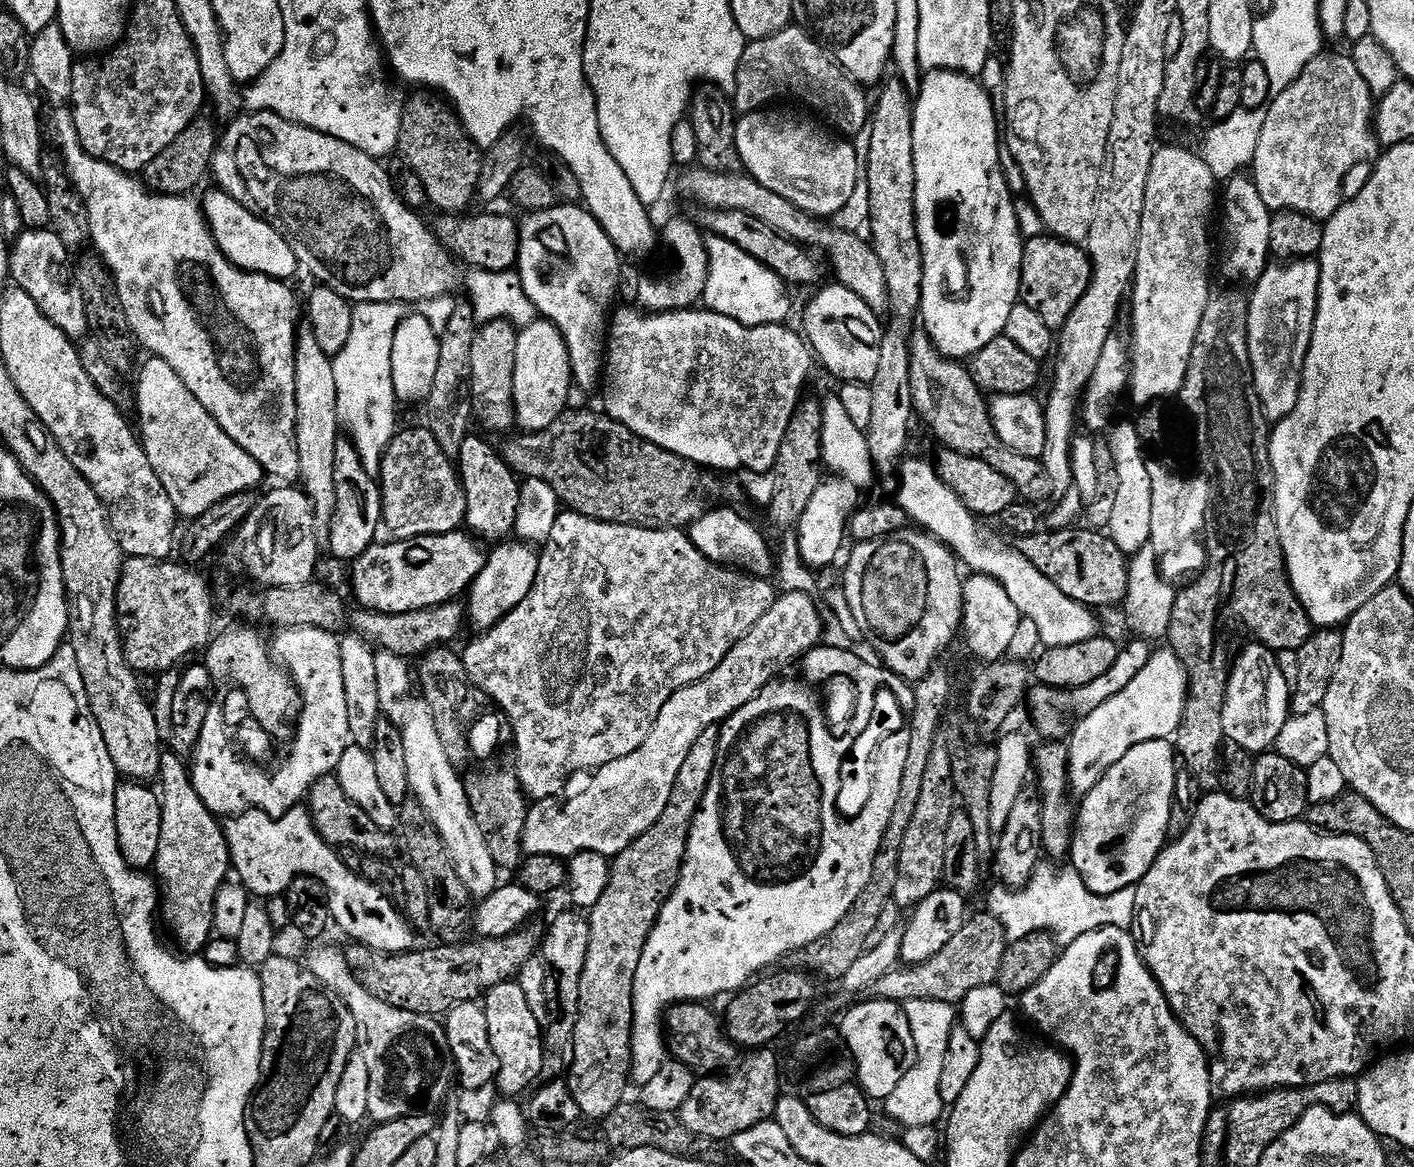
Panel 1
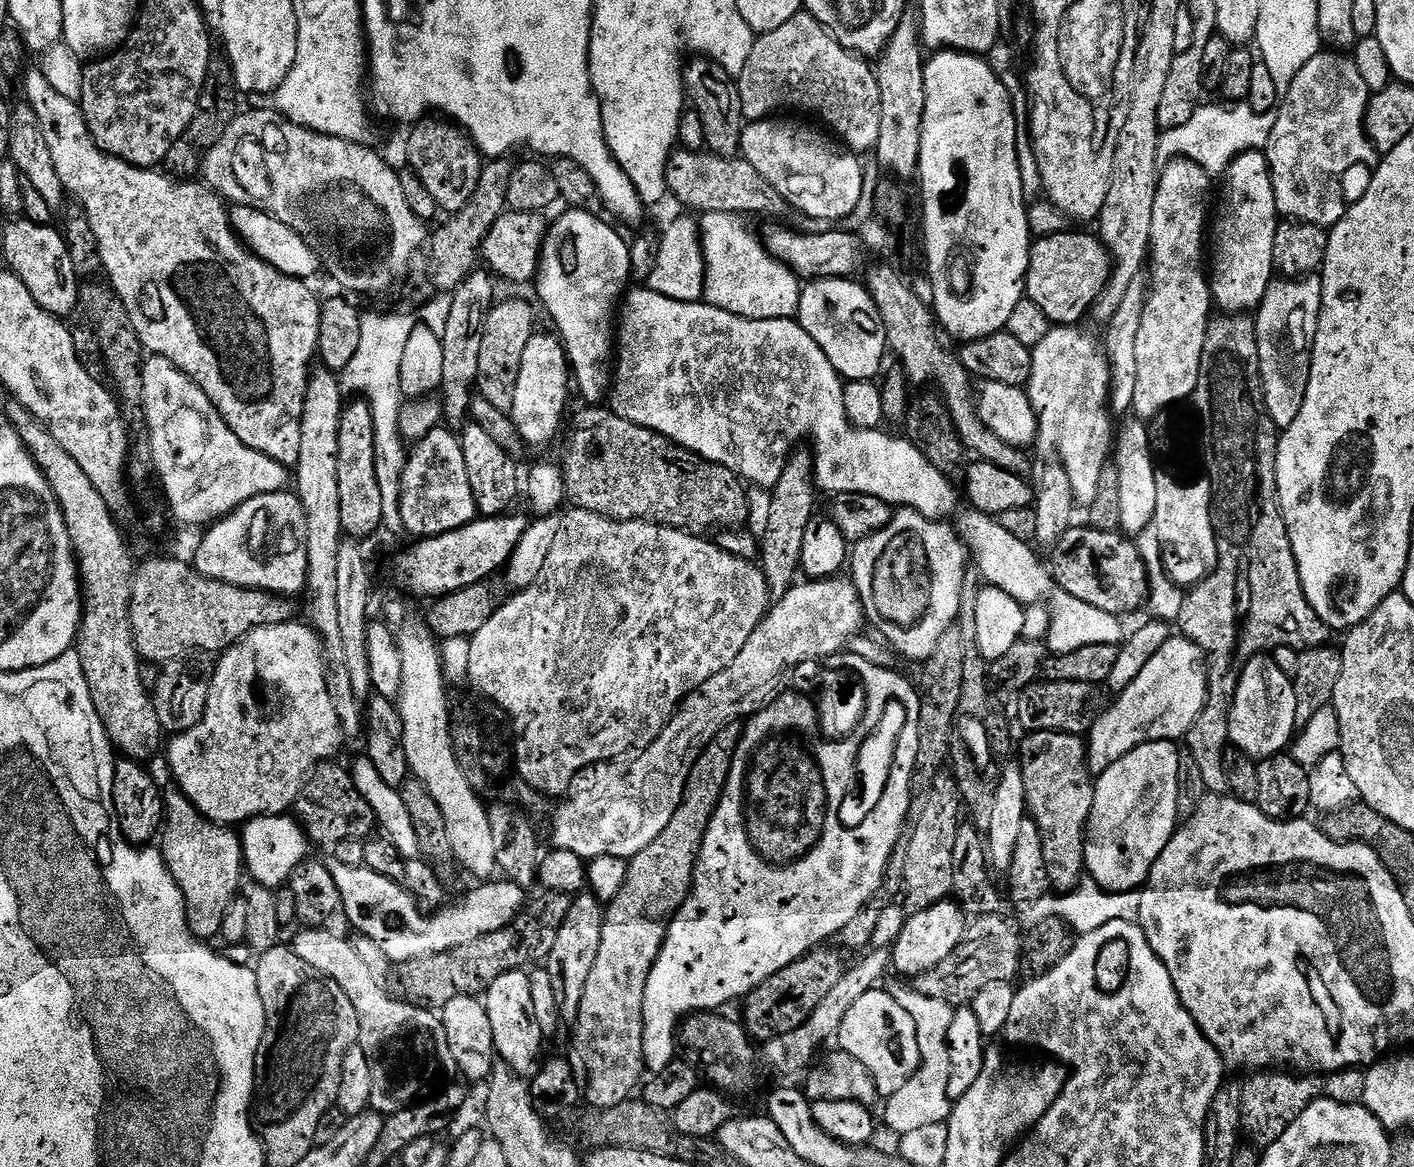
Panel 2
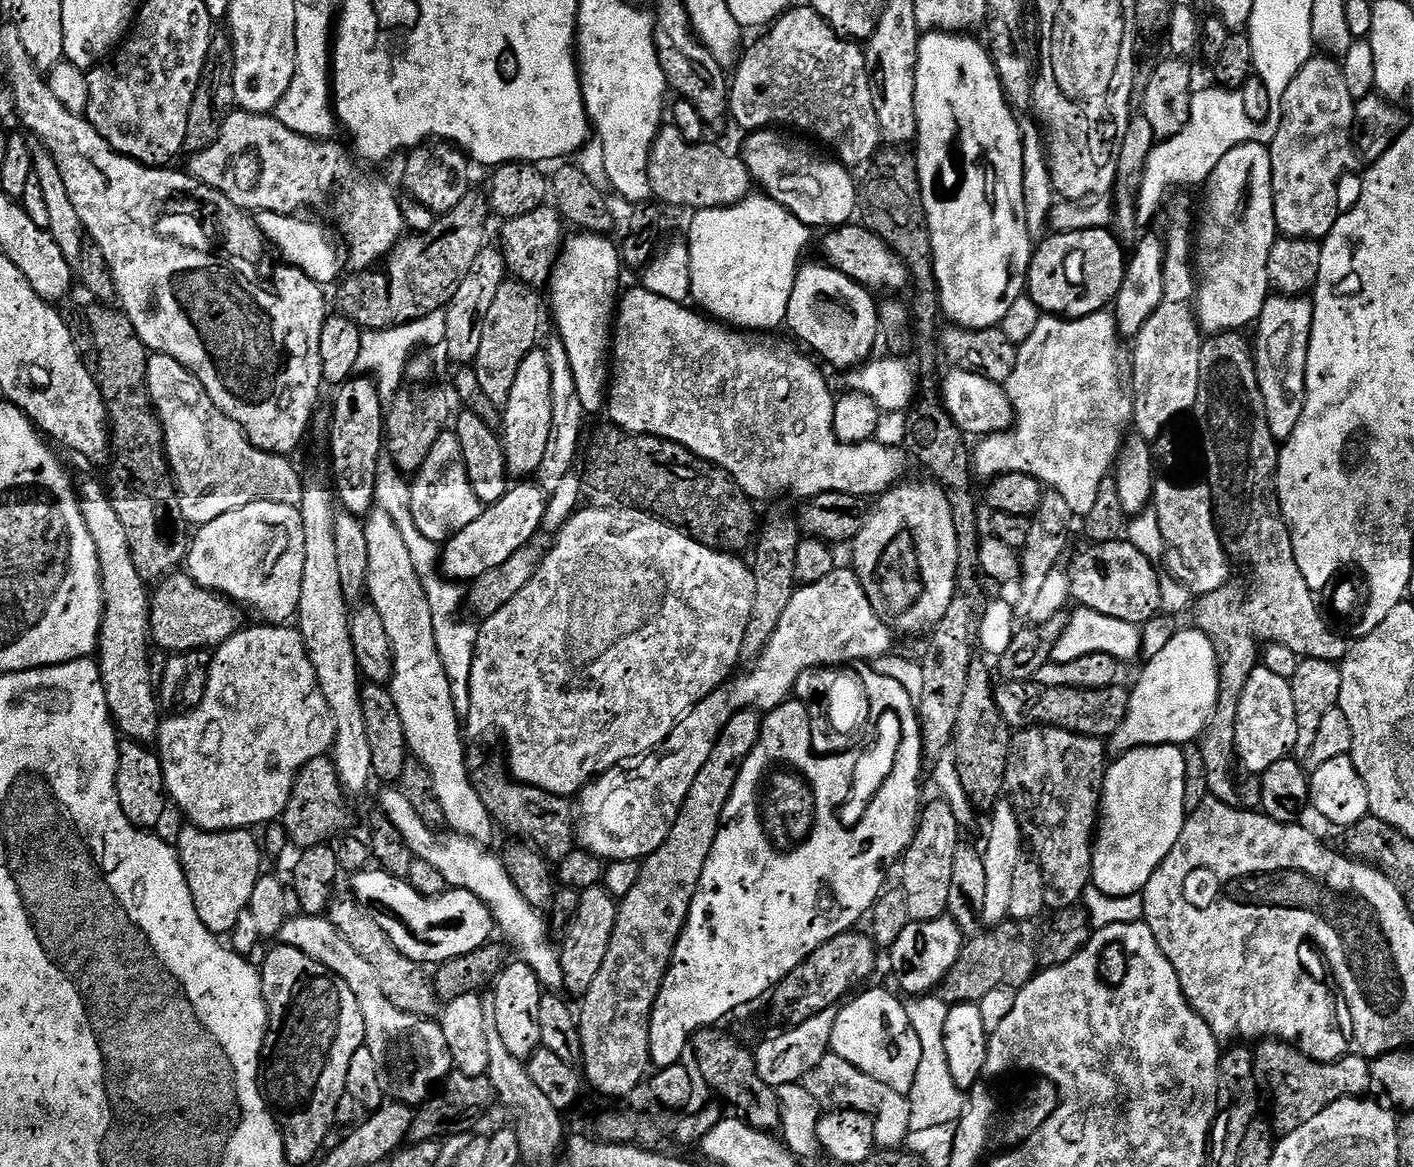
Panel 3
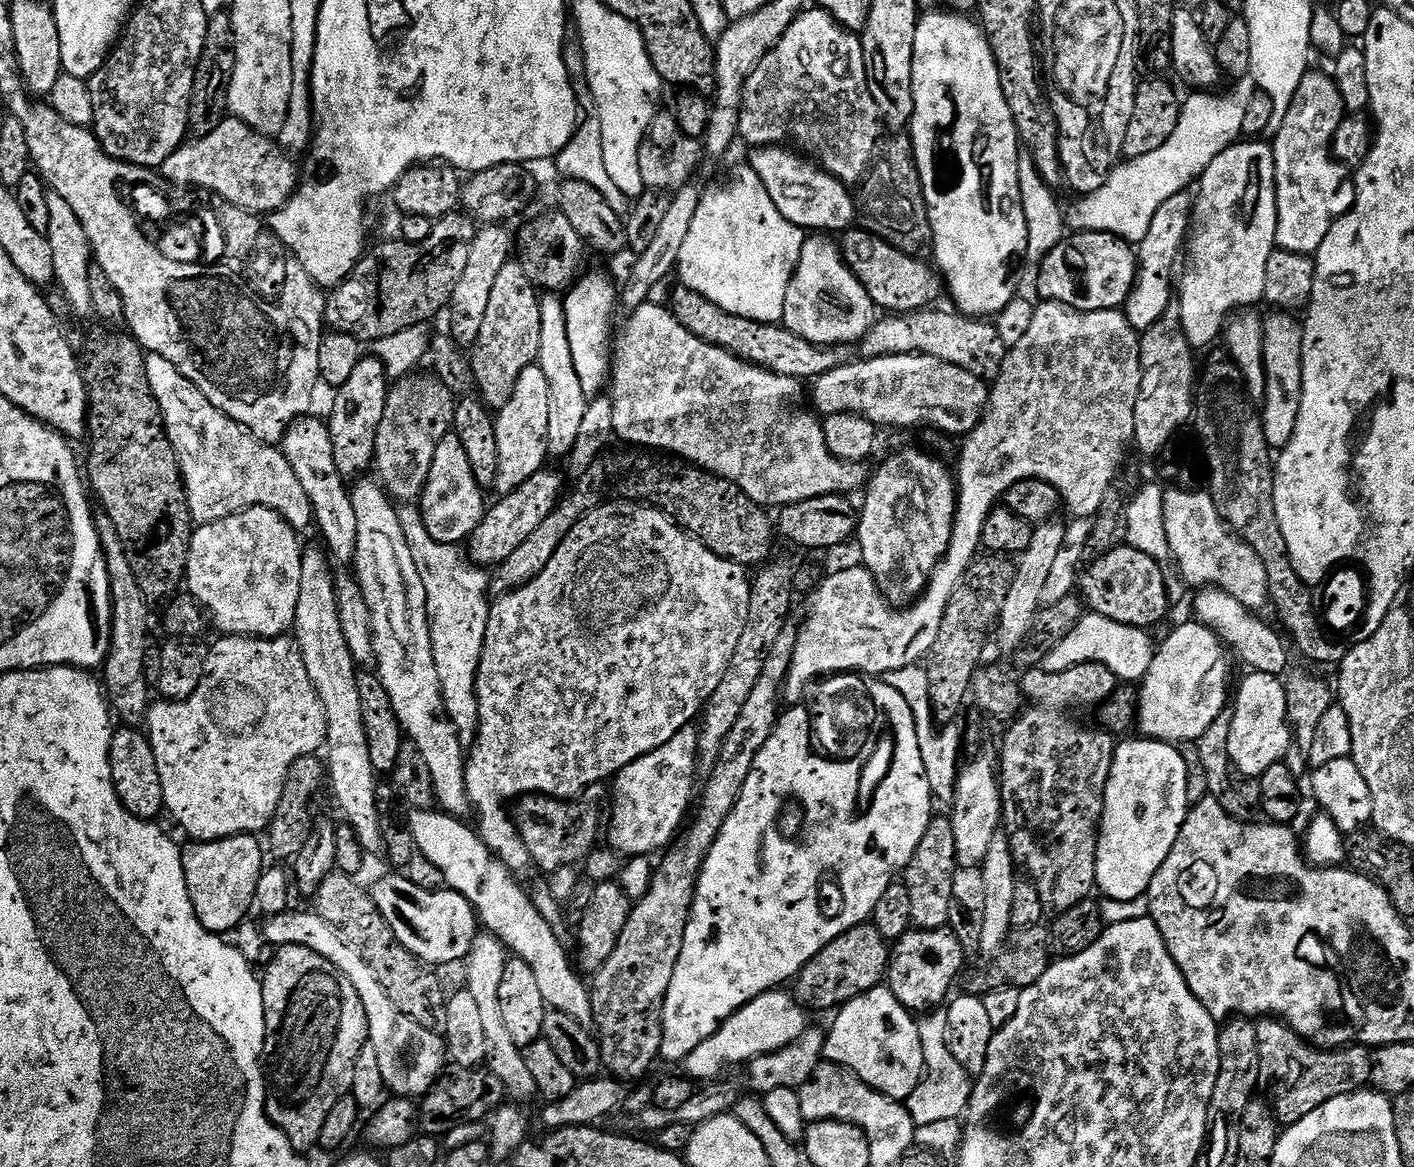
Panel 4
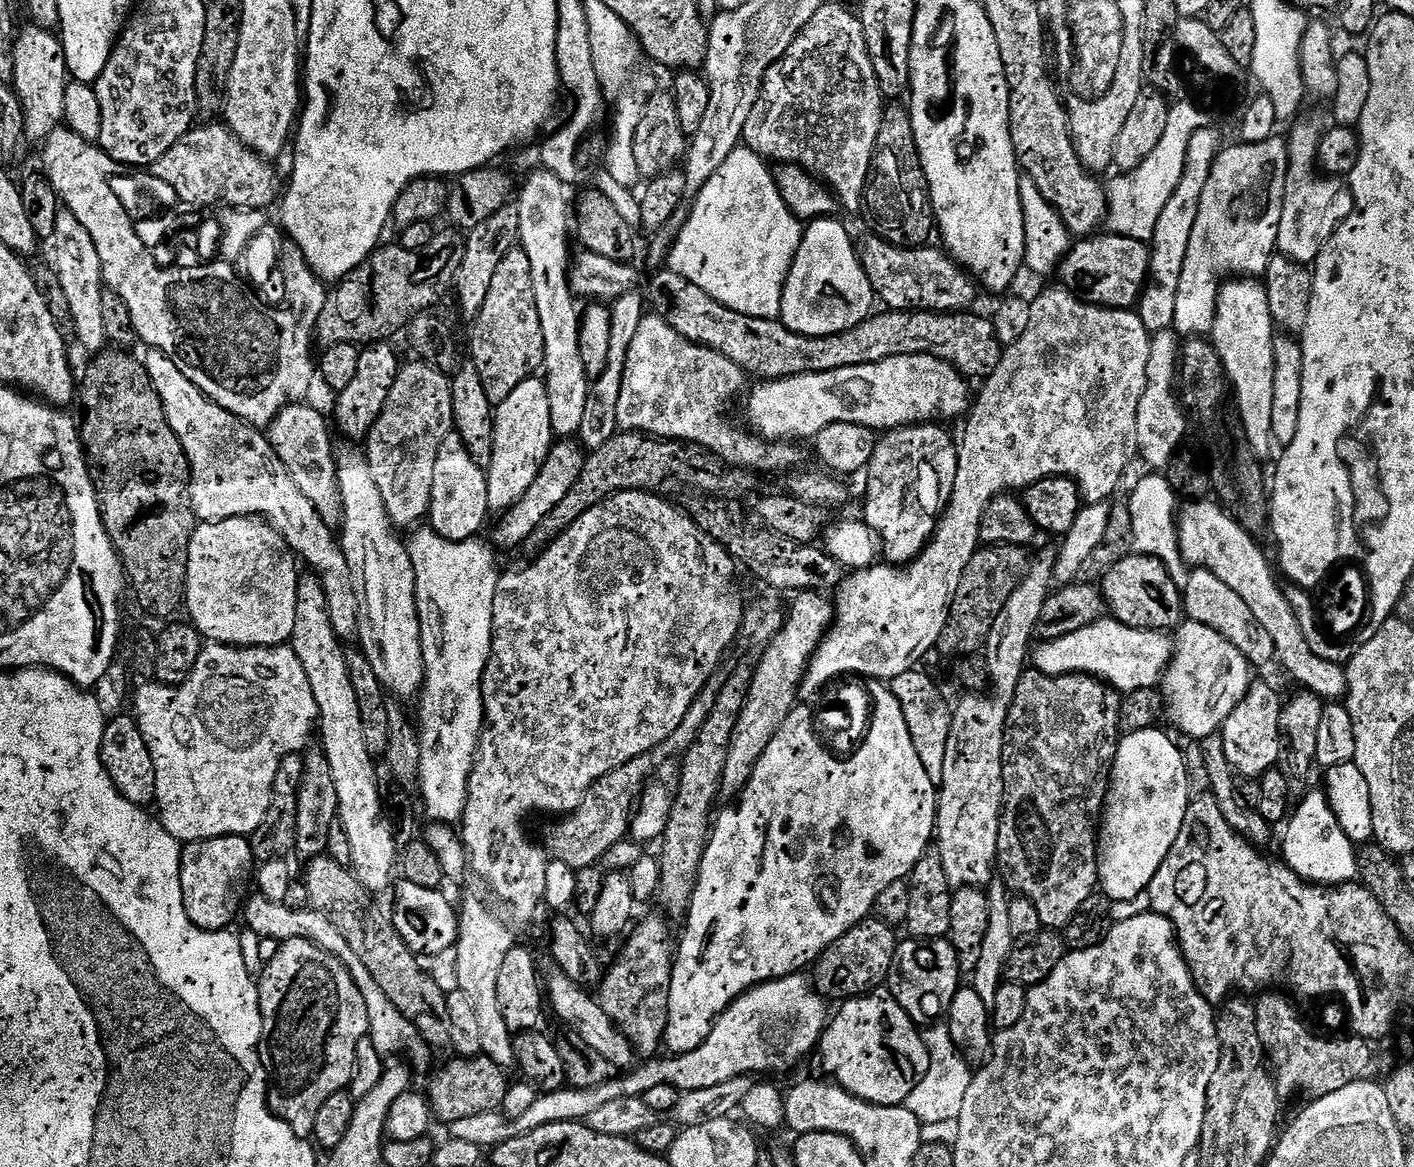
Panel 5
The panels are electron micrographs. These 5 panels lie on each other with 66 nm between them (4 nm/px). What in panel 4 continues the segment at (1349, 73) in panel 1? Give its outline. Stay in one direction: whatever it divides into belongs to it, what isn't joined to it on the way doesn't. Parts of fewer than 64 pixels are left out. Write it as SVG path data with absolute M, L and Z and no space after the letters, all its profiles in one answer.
M1309 70L1302 78L1294 98L1290 102L1290 110L1280 128L1275 129L1276 136L1270 140L1274 154L1274 178L1277 190L1277 249L1292 251L1294 254L1311 257L1326 242L1326 234L1330 230L1334 217L1330 212L1330 202L1338 188L1347 181L1350 169L1340 163L1332 154L1334 130L1343 122L1346 115L1342 94L1333 77L1326 71Z

